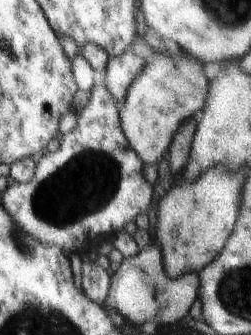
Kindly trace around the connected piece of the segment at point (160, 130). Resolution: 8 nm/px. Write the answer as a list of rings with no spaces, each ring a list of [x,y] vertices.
[[[154,52],[147,62],[145,70],[131,83],[119,107],[120,123],[129,148],[139,155],[144,166],[157,166],[165,160],[163,154],[171,146],[182,122],[191,115],[198,116],[201,113],[209,85],[203,64],[185,54],[167,58]]]

